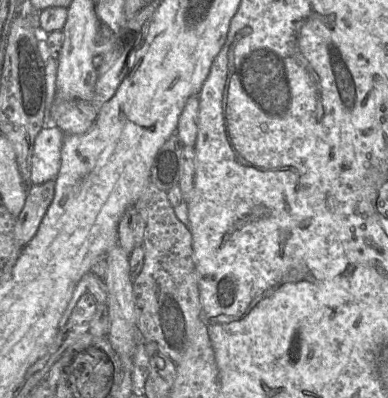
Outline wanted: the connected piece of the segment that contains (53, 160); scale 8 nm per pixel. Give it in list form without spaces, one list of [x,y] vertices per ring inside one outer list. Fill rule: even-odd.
[[[47,124],[38,133],[31,156],[31,185],[55,180],[61,165],[63,139],[64,133],[55,124]]]

